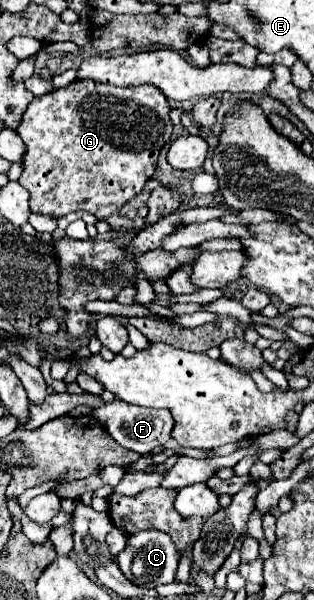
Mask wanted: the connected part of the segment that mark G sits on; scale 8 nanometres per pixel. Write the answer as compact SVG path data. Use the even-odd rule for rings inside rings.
M76 79L64 89L34 97L24 113L20 127L16 129L26 145L22 161L24 171L18 183L30 191L30 209L34 213L50 215L56 219L84 209L98 219L108 219L124 203L142 193L146 181L154 175L160 149L172 137L172 121L168 113L168 99L164 93L160 93L160 89L154 89L152 85L114 87Z

